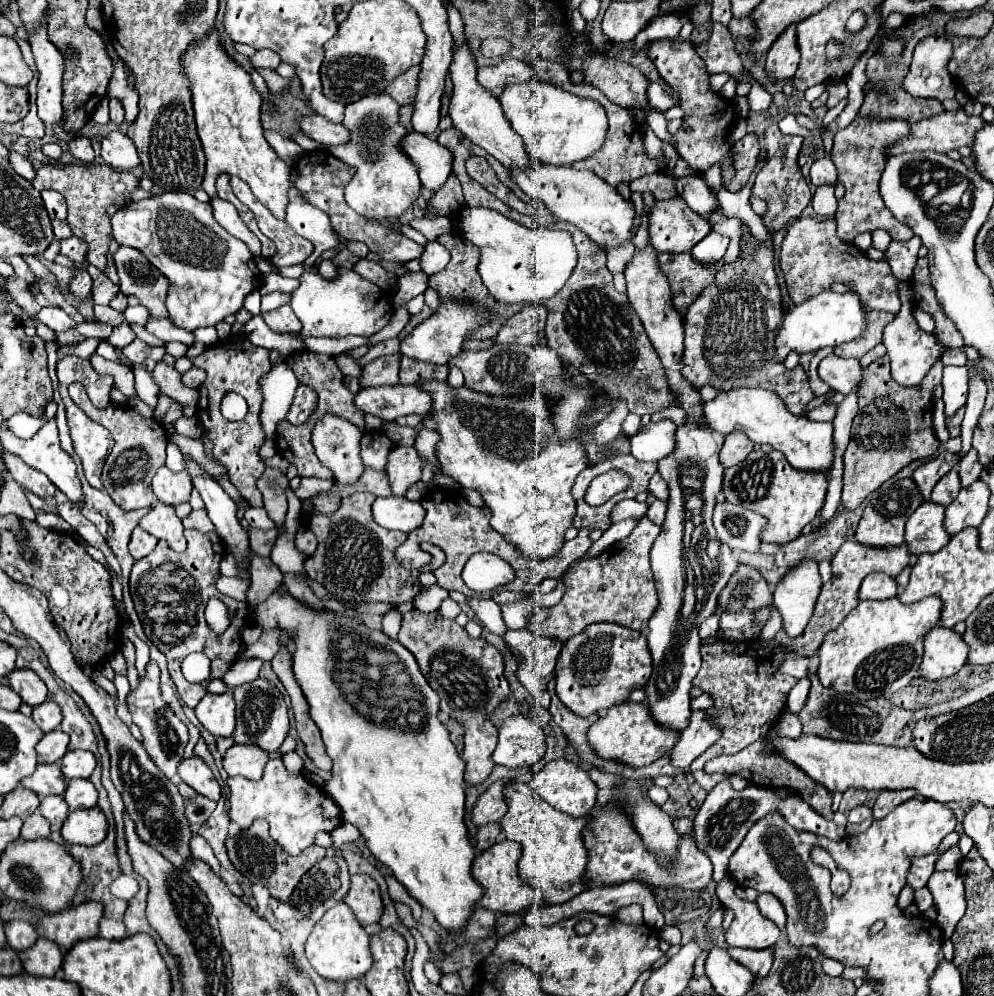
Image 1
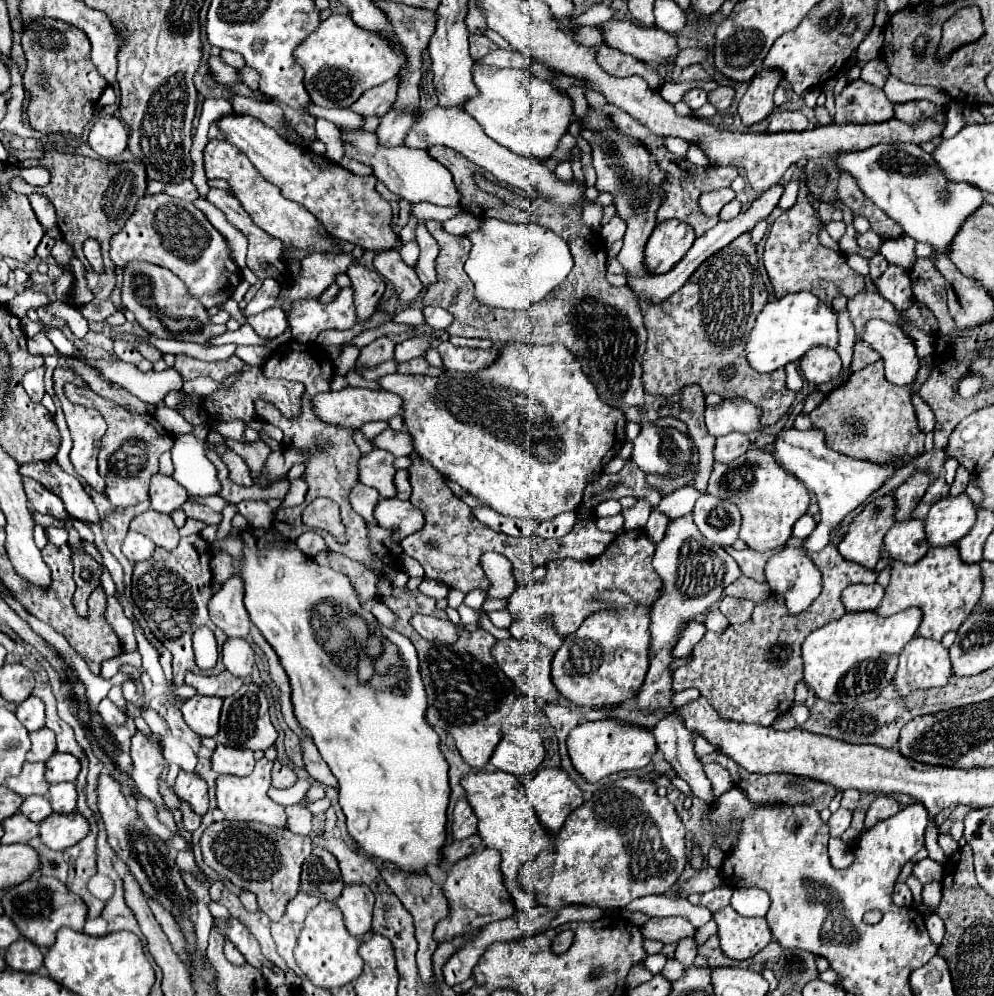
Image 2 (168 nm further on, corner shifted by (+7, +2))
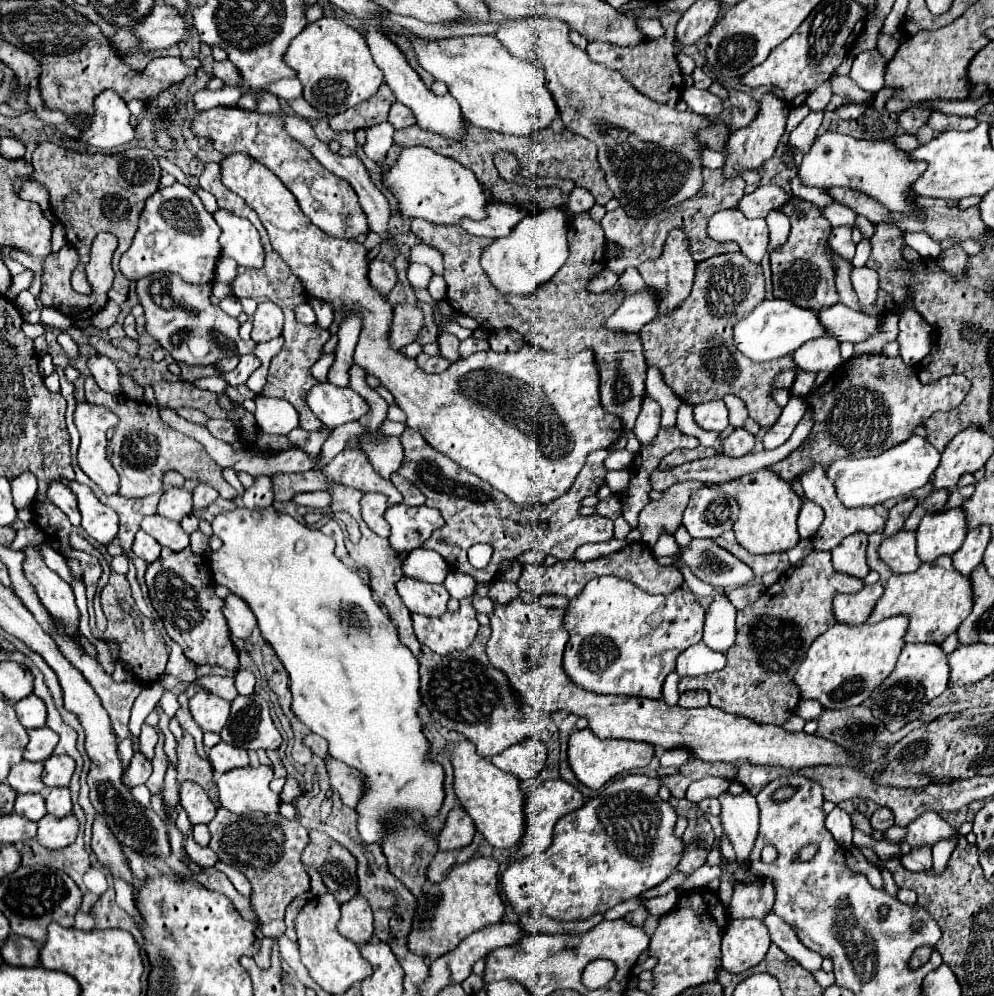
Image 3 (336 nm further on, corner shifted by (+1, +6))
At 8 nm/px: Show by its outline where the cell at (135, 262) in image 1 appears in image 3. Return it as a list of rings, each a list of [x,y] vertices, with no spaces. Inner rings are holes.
[[[157,272],[157,274],[149,274],[141,280],[137,280],[135,286],[135,294],[139,298],[139,304],[143,306],[145,312],[145,330],[177,360],[177,362],[185,362],[185,364],[195,364],[195,366],[207,366],[213,364],[221,358],[233,356],[233,354],[253,354],[255,350],[255,342],[243,342],[239,338],[239,322],[231,316],[227,316],[219,306],[213,306],[209,302],[209,294],[211,294],[211,286],[209,284],[187,284],[183,282],[177,274],[169,274],[169,272]]]

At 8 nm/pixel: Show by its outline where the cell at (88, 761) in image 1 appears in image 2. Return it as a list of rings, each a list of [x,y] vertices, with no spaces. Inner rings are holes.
[[[55,752],[47,764],[45,764],[45,778],[47,784],[57,784],[57,782],[73,782],[79,774],[79,760],[71,754],[61,754]]]

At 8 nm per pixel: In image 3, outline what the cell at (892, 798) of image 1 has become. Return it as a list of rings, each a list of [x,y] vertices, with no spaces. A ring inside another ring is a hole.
[[[877,808],[871,816],[871,828],[873,830],[887,830],[889,826],[893,826],[893,812],[889,808]]]

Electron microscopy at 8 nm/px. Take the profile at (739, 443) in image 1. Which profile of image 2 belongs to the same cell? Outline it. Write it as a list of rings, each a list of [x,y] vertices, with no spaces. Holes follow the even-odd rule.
[[[731,432],[727,436],[721,436],[715,444],[715,460],[717,462],[733,462],[735,458],[743,456],[749,450],[751,442],[741,432]]]

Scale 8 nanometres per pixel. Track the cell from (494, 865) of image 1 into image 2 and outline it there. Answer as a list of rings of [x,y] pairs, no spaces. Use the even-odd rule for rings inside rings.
[[[485,848],[481,854],[475,852],[463,860],[459,860],[457,864],[453,864],[447,872],[447,880],[443,884],[443,894],[449,904],[449,914],[447,914],[447,918],[439,920],[435,926],[437,944],[453,940],[457,936],[471,934],[471,932],[479,930],[481,926],[487,926],[495,920],[503,920],[515,912],[513,898],[509,896],[509,892],[503,884],[503,876],[499,870],[499,854],[495,854],[495,850]]]

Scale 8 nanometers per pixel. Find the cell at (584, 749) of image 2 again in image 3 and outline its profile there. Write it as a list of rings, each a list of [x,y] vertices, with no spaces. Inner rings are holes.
[[[585,728],[585,730],[575,730],[569,738],[569,764],[575,772],[575,776],[589,788],[597,790],[601,788],[605,782],[613,780],[615,776],[627,772],[627,770],[635,770],[635,768],[643,768],[651,762],[651,758],[655,756],[655,748],[649,746],[647,742],[633,742],[633,740],[603,740],[597,738],[593,734],[593,730]]]

